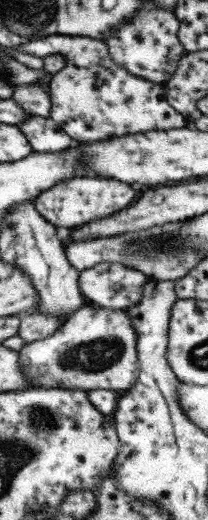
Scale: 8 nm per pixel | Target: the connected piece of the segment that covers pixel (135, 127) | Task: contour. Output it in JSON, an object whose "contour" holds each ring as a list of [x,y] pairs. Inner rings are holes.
{"contour":[[[52,35],[40,40],[19,45],[17,50],[43,58],[57,54],[66,58],[65,68],[51,76],[48,84],[51,99],[50,117],[69,135],[79,142],[105,142],[115,136],[125,134],[147,133],[147,130],[169,130],[186,126],[185,115],[179,114],[165,100],[165,89],[162,83],[154,83],[129,73],[110,57],[105,41],[88,37],[67,37]]]}

